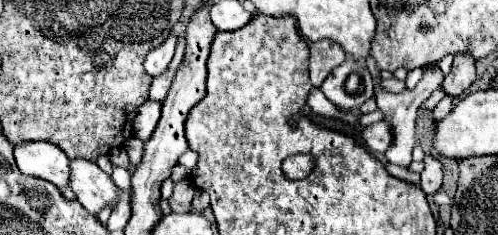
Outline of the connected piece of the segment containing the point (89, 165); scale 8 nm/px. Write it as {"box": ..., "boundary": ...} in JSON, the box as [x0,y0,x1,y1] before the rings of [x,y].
{"box":[70,160,120,214],"boundary":[[[70,160],[70,168],[70,188],[90,214],[98,214],[104,206],[114,208],[114,204],[118,204],[120,190],[114,180],[98,168],[98,164],[86,160]]]}

